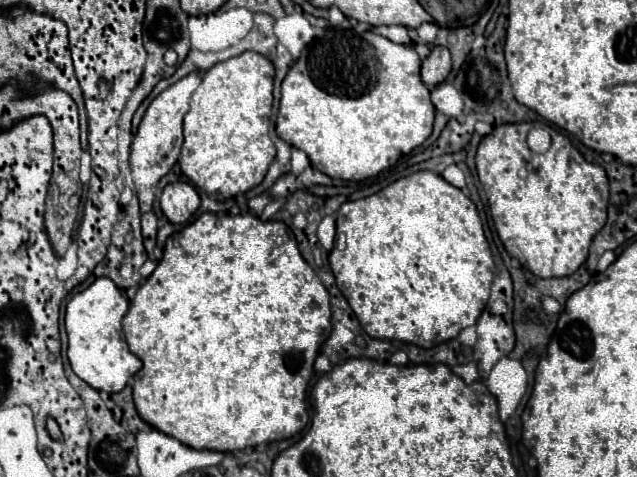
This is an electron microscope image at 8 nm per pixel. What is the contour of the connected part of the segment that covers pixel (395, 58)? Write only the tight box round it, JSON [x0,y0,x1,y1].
[276,29,434,181]

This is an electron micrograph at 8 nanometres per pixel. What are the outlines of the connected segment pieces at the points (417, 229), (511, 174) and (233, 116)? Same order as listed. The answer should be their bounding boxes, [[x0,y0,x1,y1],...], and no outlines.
[[329,171,494,349],[476,123,608,277],[178,51,276,201]]

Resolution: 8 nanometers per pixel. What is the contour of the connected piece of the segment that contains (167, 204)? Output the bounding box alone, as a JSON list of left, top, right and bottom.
[160,183,200,225]

